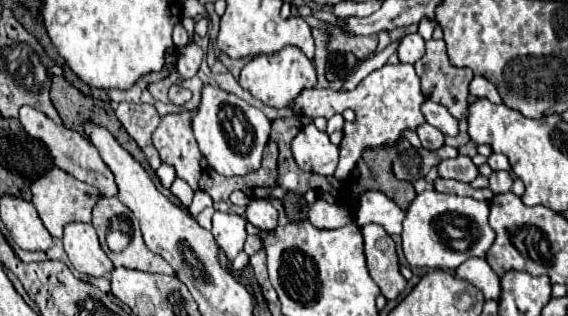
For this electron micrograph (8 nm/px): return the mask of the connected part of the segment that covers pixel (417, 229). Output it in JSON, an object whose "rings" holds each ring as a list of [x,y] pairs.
{"rings":[[[435,189],[419,193],[405,213],[401,241],[403,253],[411,267],[427,269],[457,269],[469,257],[485,257],[493,245],[495,233],[487,223],[489,203],[473,197],[445,195]]]}

